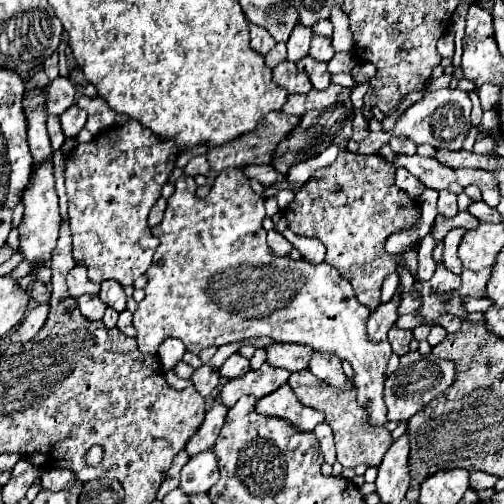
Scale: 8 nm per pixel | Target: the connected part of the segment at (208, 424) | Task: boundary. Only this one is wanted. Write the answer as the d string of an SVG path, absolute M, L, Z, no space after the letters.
M220 395L214 399L214 405L210 407L210 411L206 413L206 419L204 423L200 425L198 433L186 443L186 451L188 455L198 455L202 451L208 451L214 447L218 435L220 435L220 429L224 425L224 419L226 419L226 413L228 413L228 407L220 401Z

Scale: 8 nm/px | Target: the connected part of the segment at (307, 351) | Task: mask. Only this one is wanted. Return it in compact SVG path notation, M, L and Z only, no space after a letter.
M272 343L266 349L266 361L272 367L284 367L288 371L308 369L312 349L308 345L290 345L290 343Z

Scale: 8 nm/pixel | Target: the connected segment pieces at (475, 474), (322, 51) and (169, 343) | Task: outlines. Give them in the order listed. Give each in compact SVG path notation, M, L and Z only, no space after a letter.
M472 471L470 473L470 485L478 491L480 489L490 489L490 487L494 487L494 483L496 483L496 477L490 477L483 471Z
M312 37L312 47L310 47L310 57L314 57L316 61L330 61L334 57L334 47L332 47L332 39L330 37Z
M164 339L160 349L158 349L158 357L160 357L160 363L166 371L170 371L178 361L182 361L182 355L184 355L184 343L180 343L178 339Z

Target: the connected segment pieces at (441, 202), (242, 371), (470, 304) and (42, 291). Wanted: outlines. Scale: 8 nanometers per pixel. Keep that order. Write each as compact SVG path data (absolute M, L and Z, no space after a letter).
M442 191L438 197L438 213L444 217L454 217L458 213L456 195L452 191Z
M234 353L234 355L230 355L230 357L224 361L224 365L220 367L220 375L222 375L224 379L238 379L238 377L242 377L242 375L246 375L246 373L250 371L248 363L250 363L250 361L248 361L246 357Z
M468 297L468 299L462 301L462 305L464 305L466 311L486 311L490 307L490 301L488 299L484 301L484 297L478 297L478 299L476 297L472 297L472 299Z
M40 281L32 283L30 295L32 295L32 299L34 299L36 303L42 303L42 305L48 305L48 303L50 303L50 291L48 291L48 287L46 287L44 283L40 283Z

